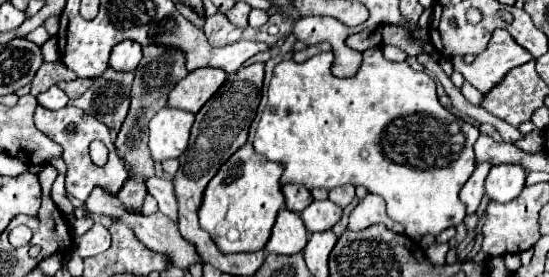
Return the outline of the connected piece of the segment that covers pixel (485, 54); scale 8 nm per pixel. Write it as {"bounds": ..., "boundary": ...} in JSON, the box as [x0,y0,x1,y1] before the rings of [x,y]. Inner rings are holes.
{"bounds":[452,28,533,94],"boundary":[[[497,28],[493,32],[489,46],[479,56],[475,56],[471,64],[465,63],[461,56],[452,59],[454,70],[461,72],[463,78],[483,94],[497,86],[509,70],[529,60],[533,60],[533,56],[525,48],[521,48],[503,28]]]}

